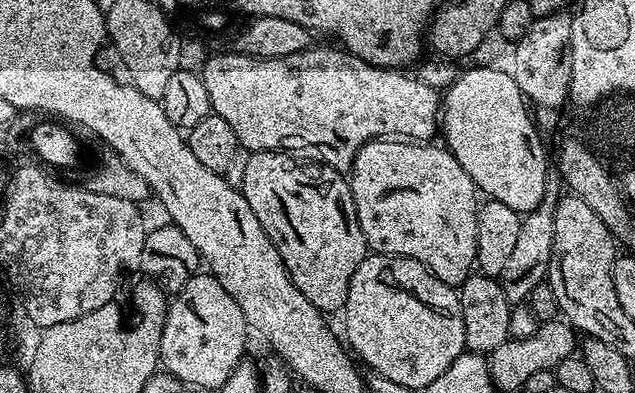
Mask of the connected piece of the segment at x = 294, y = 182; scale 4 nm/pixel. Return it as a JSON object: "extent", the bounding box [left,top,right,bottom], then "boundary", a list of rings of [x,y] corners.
{"extent":[240,151,369,315],"boundary":[[[285,151],[252,153],[240,192],[270,235],[292,281],[325,315],[343,310],[350,279],[369,252],[352,198],[349,178],[329,165],[303,165]]]}

